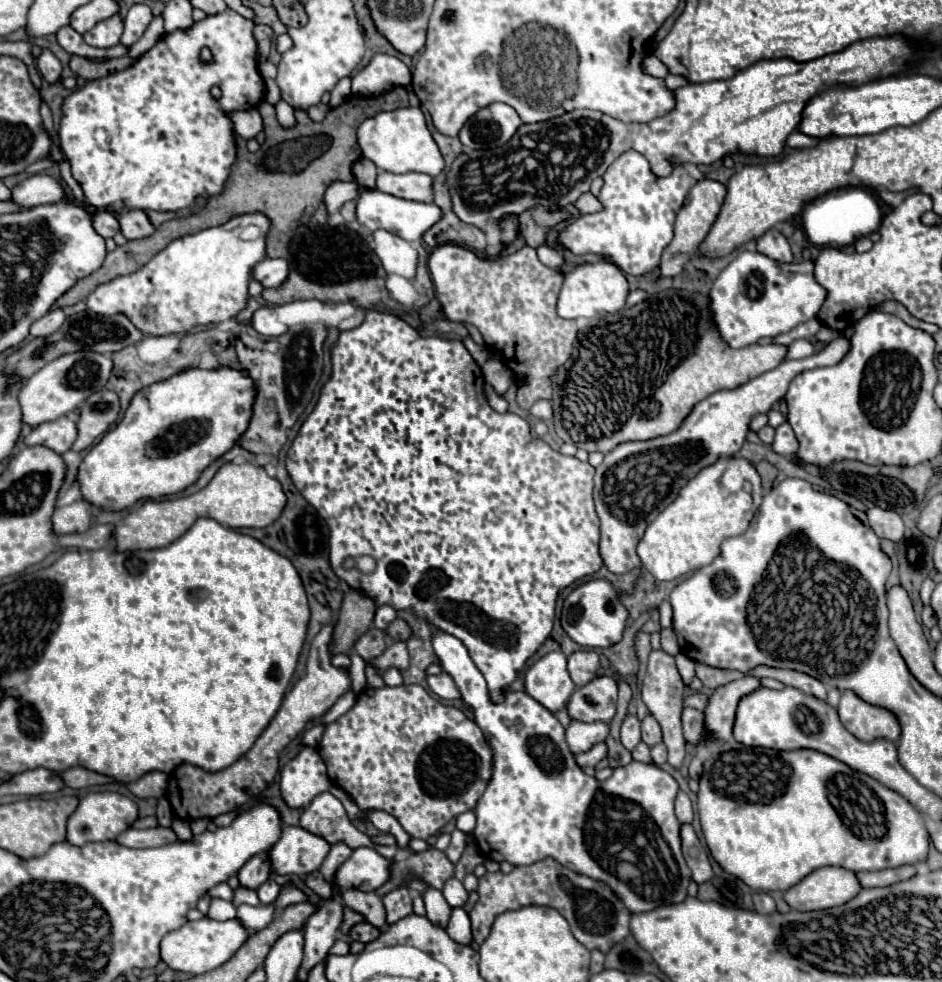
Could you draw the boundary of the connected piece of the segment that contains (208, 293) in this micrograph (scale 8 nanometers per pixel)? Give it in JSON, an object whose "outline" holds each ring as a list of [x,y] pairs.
{"outline":[[[239,214],[227,220],[221,226],[205,228],[197,234],[181,236],[169,242],[161,252],[157,252],[143,268],[133,274],[117,276],[111,282],[99,284],[87,298],[87,308],[101,316],[125,314],[143,334],[149,336],[165,336],[165,334],[181,334],[189,332],[195,326],[207,326],[215,322],[223,322],[235,318],[241,310],[247,308],[249,300],[249,282],[253,278],[253,268],[261,260],[267,258],[265,252],[265,236],[271,228],[271,222],[265,214]]]}

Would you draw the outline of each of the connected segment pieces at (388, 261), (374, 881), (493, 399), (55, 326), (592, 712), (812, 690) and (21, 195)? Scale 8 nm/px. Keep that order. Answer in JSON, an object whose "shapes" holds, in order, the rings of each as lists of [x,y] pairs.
{"shapes":[[[[375,230],[373,238],[375,238],[375,254],[379,256],[383,268],[389,274],[399,274],[403,278],[413,280],[419,254],[411,246],[411,242],[387,230]]],[[[355,848],[351,858],[339,866],[335,882],[341,888],[377,890],[391,876],[391,862],[393,860],[383,858],[375,848]]],[[[485,384],[485,396],[487,396],[489,406],[491,406],[495,412],[507,412],[507,402],[505,402],[503,396],[499,396],[489,384]]],[[[61,308],[49,310],[45,316],[41,316],[31,324],[31,336],[49,336],[55,330],[59,330],[63,322],[65,322],[65,314]]],[[[599,676],[591,684],[581,686],[573,692],[567,712],[571,720],[579,722],[609,722],[615,716],[617,704],[617,682],[609,676]]],[[[755,666],[749,670],[749,676],[755,676],[755,678],[775,678],[779,682],[783,682],[785,686],[793,686],[793,688],[799,688],[801,692],[805,694],[813,694],[817,696],[819,700],[827,700],[827,688],[823,682],[803,674],[803,672],[797,672],[797,670],[783,670],[783,668],[771,668],[771,666]]],[[[35,174],[13,188],[13,202],[27,208],[61,202],[65,196],[67,188],[49,174]]]]}

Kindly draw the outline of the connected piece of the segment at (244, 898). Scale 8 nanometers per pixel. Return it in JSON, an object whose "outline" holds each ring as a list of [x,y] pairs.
{"outline":[[[239,886],[235,890],[235,898],[233,898],[233,904],[239,906],[239,904],[249,904],[249,906],[261,906],[259,898],[257,898],[257,892],[251,892],[249,888],[243,888]]]}

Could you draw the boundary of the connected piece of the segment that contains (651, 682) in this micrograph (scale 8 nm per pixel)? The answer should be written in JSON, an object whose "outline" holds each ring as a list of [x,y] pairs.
{"outline":[[[653,650],[649,656],[647,664],[647,674],[643,678],[641,686],[641,696],[643,702],[647,704],[649,712],[659,720],[661,730],[663,730],[663,744],[669,750],[669,764],[673,768],[679,768],[683,758],[685,758],[685,738],[681,732],[681,712],[683,712],[683,690],[685,684],[679,676],[679,670],[675,666],[675,658],[663,650]]]}

